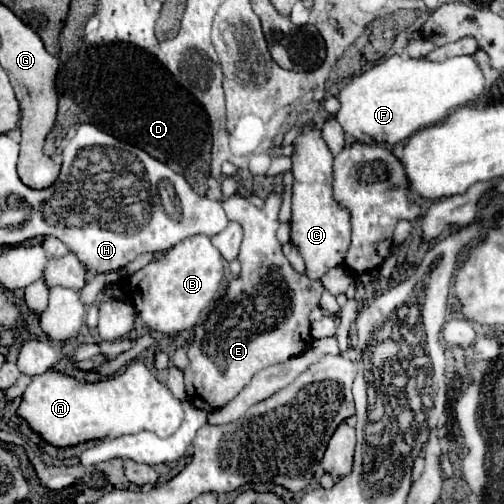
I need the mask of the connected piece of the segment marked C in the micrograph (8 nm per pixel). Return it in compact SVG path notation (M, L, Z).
M312 123L306 125L304 133L298 135L294 139L294 155L292 155L292 173L294 173L294 191L292 191L292 219L290 219L290 241L298 247L304 263L306 263L306 273L310 279L320 279L328 269L336 267L338 263L344 261L346 251L350 247L350 233L352 233L352 225L350 225L350 211L346 207L342 207L336 199L334 199L334 189L332 189L332 181L334 181L334 157L328 151L320 129L316 129Z

